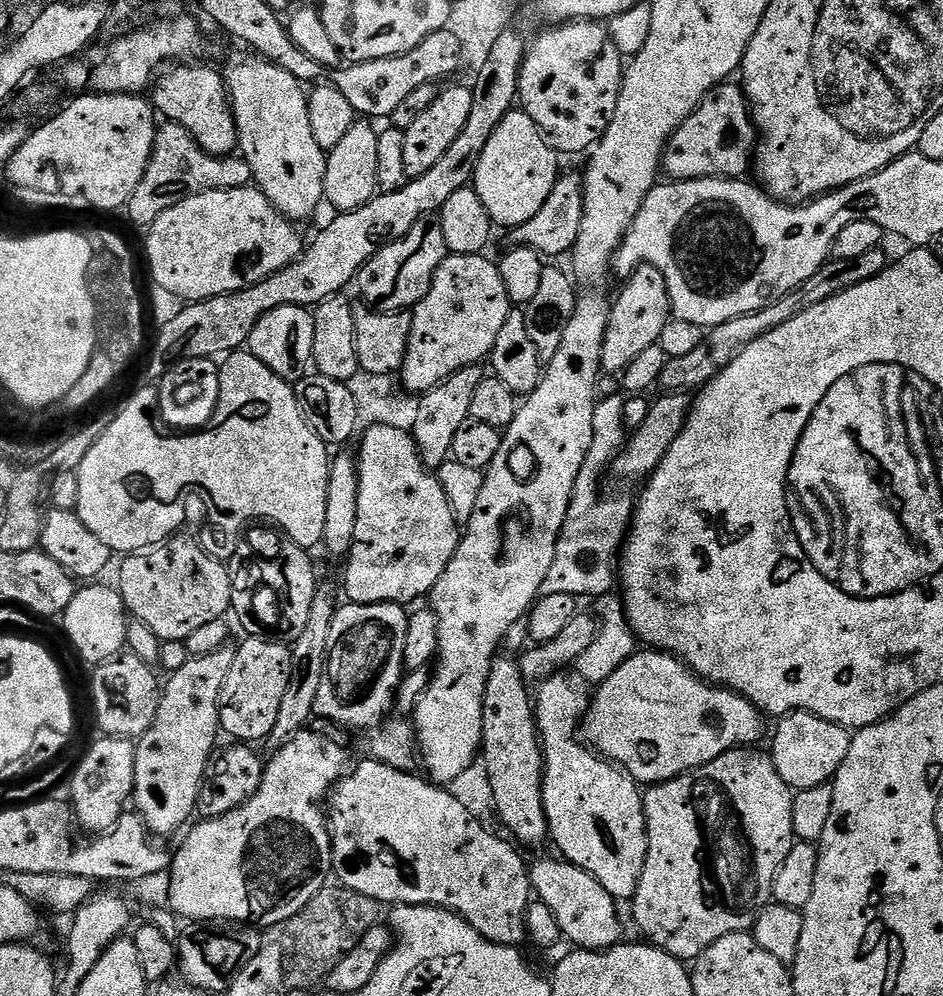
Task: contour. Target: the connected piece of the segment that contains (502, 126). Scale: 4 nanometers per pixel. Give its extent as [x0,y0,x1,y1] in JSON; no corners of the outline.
[474,110,562,230]

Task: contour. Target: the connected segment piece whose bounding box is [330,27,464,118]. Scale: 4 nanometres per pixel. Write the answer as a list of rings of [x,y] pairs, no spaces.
[[[451,27],[439,28],[434,34],[422,38],[422,42],[414,46],[414,50],[401,56],[363,60],[357,64],[349,63],[344,66],[348,68],[337,67],[337,72],[330,76],[331,83],[335,84],[338,90],[342,90],[346,102],[350,102],[350,106],[354,106],[354,110],[361,117],[390,118],[394,114],[394,109],[413,90],[418,90],[418,86],[436,84],[459,70],[460,59],[464,56],[464,44],[460,41],[459,34],[452,31]]]

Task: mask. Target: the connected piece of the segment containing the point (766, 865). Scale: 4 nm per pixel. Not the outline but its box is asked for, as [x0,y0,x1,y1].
[632,746,794,962]

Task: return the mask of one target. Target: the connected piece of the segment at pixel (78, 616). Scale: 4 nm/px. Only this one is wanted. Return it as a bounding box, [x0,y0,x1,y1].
[62,582,129,666]

